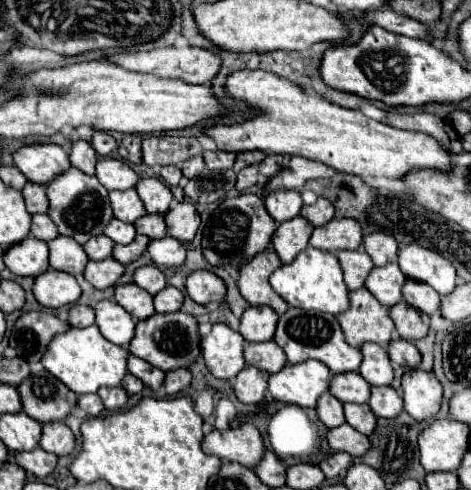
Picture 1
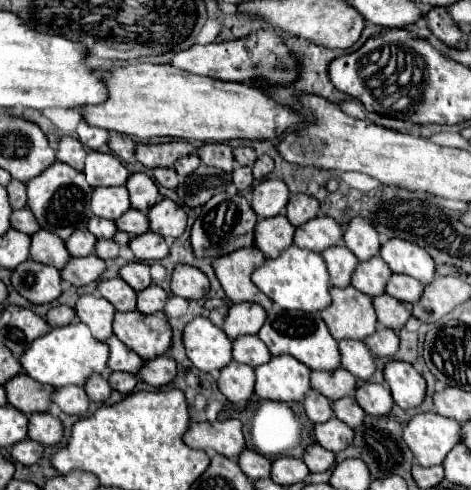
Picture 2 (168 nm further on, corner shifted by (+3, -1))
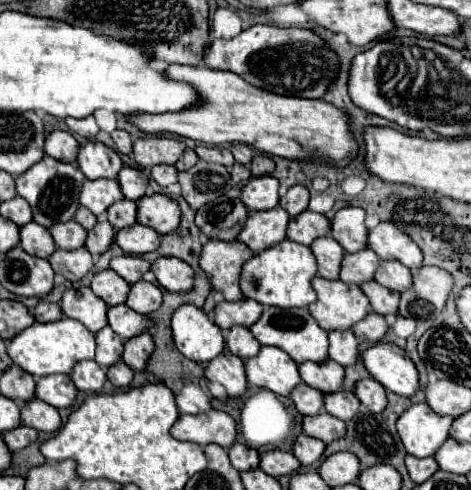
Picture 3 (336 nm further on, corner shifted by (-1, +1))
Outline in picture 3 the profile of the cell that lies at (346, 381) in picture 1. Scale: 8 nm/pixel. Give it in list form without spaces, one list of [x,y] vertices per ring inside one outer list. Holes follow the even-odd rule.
[[[324,360],[322,364],[320,362],[300,362],[298,364],[298,372],[300,372],[300,378],[320,390],[322,394],[328,394],[328,392],[336,392],[342,388],[342,380],[344,380],[344,368],[340,364],[334,364],[334,360]]]

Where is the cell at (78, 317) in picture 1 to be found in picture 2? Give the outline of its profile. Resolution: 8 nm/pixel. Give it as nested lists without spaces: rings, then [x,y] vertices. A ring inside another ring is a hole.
[[[56,306],[46,314],[46,320],[48,320],[48,324],[52,328],[54,326],[68,326],[68,324],[72,324],[76,320],[76,312],[70,306]]]

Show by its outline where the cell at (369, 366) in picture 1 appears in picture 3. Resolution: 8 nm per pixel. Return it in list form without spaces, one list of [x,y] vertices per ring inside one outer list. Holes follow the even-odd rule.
[[[330,330],[328,332],[328,356],[342,364],[350,366],[358,360],[358,340],[352,330]]]

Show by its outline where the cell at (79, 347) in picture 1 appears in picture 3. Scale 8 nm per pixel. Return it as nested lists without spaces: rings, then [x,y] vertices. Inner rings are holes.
[[[60,318],[56,322],[34,322],[30,328],[22,330],[6,344],[6,352],[14,364],[32,376],[48,374],[68,374],[78,360],[94,358],[94,334],[70,318]]]

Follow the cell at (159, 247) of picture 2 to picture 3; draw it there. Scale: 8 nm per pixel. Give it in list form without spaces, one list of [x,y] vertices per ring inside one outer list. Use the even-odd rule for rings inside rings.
[[[132,224],[128,228],[120,228],[116,232],[114,242],[126,252],[126,254],[146,254],[154,252],[160,246],[160,236],[142,224]]]

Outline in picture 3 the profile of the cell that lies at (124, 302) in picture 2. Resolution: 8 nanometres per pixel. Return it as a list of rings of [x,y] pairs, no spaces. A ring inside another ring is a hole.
[[[102,270],[94,274],[90,288],[98,298],[102,298],[110,306],[110,304],[122,304],[126,300],[130,284],[126,284],[122,276],[118,276],[116,272]]]

